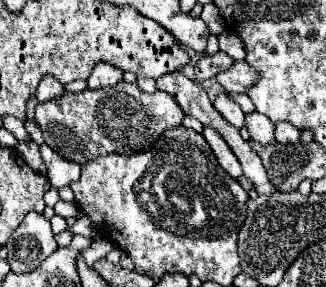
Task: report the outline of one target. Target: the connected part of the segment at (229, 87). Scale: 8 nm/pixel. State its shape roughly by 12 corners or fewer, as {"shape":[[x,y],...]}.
{"shape":[[239,60],[217,82],[227,92],[245,92],[257,72]]}

